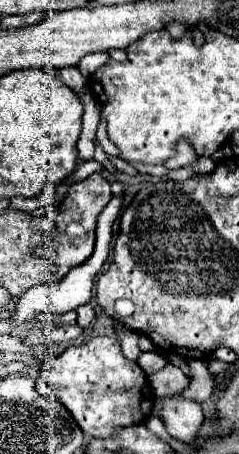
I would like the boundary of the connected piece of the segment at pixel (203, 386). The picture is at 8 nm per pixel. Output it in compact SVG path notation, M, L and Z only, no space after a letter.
M189 361L189 387L183 389L177 395L169 395L169 397L183 397L183 399L191 399L197 403L203 403L207 399L211 399L213 391L215 391L215 377L209 371L209 367L205 365L205 361Z

